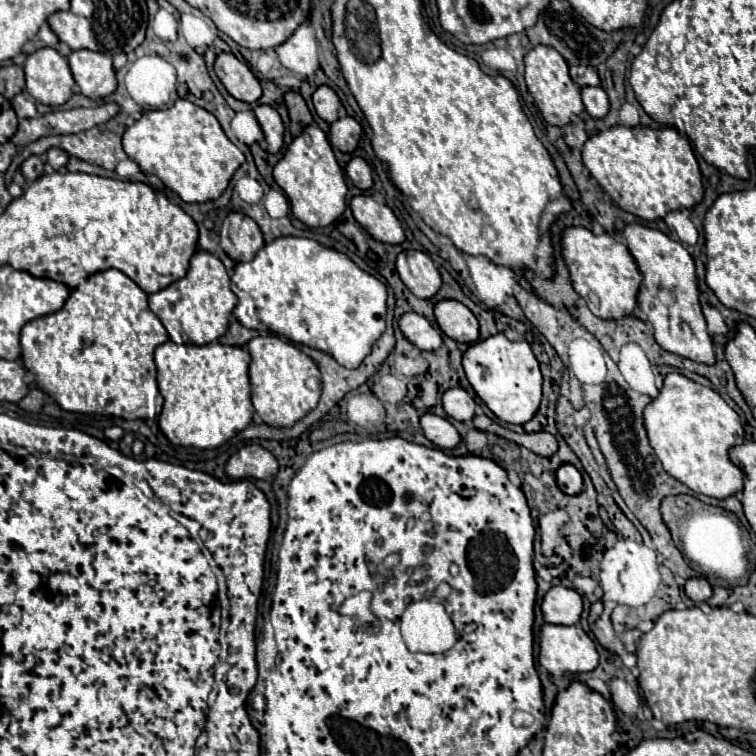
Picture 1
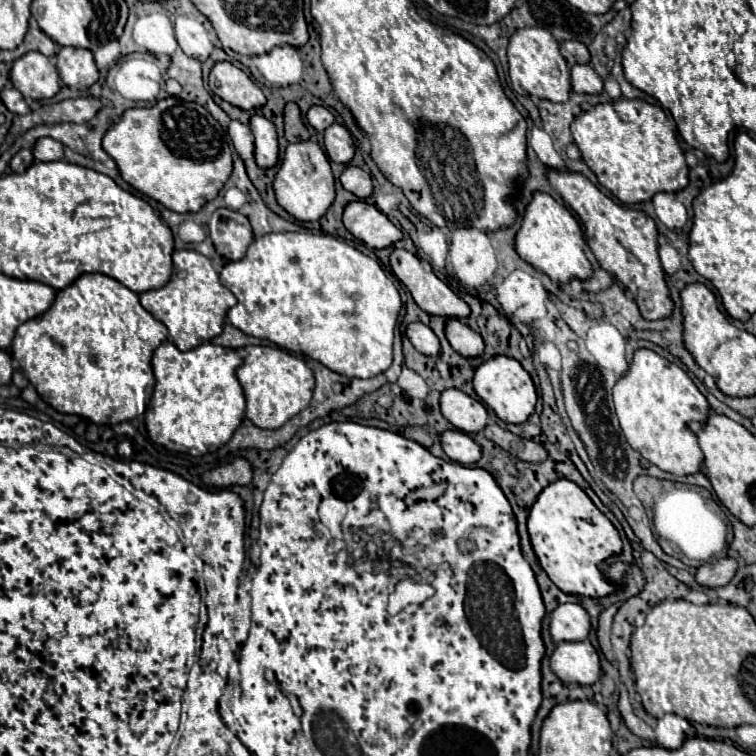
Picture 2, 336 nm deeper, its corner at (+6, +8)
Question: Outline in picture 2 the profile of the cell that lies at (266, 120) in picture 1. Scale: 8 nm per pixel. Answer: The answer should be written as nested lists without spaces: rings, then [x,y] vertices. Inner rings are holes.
[[[263,115],[251,117],[251,131],[255,135],[255,161],[259,167],[273,167],[279,157],[275,125]]]

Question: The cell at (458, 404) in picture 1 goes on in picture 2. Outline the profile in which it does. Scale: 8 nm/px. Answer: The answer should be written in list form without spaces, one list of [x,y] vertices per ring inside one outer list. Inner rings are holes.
[[[445,389],[441,393],[441,413],[465,433],[477,433],[487,425],[487,409],[483,403],[459,389]]]

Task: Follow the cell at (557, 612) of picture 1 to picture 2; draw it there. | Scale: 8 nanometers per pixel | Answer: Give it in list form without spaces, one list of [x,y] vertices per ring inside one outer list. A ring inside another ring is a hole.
[[[561,603],[549,619],[549,631],[555,641],[581,641],[591,629],[589,615],[579,603]]]

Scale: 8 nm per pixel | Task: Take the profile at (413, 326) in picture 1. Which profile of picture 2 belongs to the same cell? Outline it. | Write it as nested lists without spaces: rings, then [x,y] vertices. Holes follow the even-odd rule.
[[[409,323],[405,333],[407,333],[409,341],[413,343],[413,347],[417,351],[421,351],[423,355],[437,355],[441,351],[437,335],[427,325],[423,325],[423,323]]]

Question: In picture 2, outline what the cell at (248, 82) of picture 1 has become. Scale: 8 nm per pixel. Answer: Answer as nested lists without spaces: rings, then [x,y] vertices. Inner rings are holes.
[[[219,61],[209,73],[209,87],[223,101],[239,109],[257,109],[265,105],[263,91],[249,79],[245,71],[235,67],[229,61]]]

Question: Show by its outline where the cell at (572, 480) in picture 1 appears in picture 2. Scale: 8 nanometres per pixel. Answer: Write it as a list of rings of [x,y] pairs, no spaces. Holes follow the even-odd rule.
[[[557,479],[537,497],[527,519],[533,551],[549,579],[565,593],[605,597],[617,591],[599,571],[599,563],[621,553],[621,537],[615,525],[593,505],[587,493],[569,479]]]

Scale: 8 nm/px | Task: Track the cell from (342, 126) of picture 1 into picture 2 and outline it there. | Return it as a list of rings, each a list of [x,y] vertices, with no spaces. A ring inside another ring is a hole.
[[[339,123],[329,125],[323,135],[325,135],[325,151],[331,161],[347,163],[353,159],[355,145],[353,145],[351,133],[343,125],[339,125]]]

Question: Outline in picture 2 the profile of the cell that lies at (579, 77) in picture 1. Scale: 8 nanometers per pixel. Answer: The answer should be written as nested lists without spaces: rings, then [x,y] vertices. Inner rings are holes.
[[[563,41],[561,43],[561,55],[565,57],[569,67],[573,67],[577,63],[589,63],[591,61],[587,47],[579,41]]]

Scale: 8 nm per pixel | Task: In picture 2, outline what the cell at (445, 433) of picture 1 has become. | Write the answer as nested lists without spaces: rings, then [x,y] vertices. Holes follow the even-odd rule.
[[[447,429],[441,433],[441,447],[451,461],[461,465],[473,465],[481,459],[481,447],[463,431]]]

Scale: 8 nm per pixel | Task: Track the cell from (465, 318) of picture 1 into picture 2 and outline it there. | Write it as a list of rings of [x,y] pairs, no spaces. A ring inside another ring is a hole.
[[[447,319],[445,335],[451,347],[463,357],[475,357],[483,353],[483,339],[461,319]]]

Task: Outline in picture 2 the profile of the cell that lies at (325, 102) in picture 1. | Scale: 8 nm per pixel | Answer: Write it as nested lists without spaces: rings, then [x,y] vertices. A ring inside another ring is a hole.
[[[313,105],[313,107],[307,111],[307,121],[309,121],[309,125],[311,125],[315,131],[325,131],[325,129],[335,121],[335,117],[333,117],[333,113],[331,113],[327,107],[323,107],[323,105]]]

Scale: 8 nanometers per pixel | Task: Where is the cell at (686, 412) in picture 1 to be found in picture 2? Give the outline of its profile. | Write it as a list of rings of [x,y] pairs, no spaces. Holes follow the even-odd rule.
[[[637,349],[629,371],[613,387],[613,399],[627,443],[649,463],[673,475],[695,475],[701,471],[705,457],[689,421],[703,425],[711,405],[679,365],[659,357],[651,349]]]

